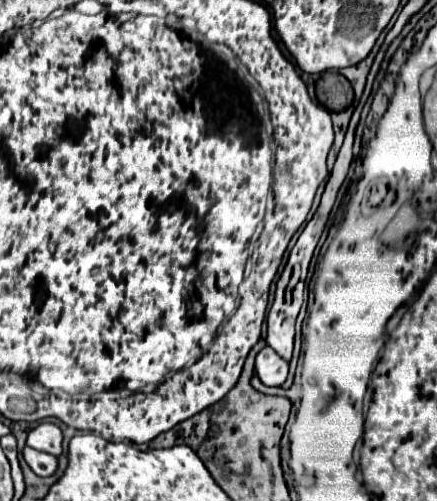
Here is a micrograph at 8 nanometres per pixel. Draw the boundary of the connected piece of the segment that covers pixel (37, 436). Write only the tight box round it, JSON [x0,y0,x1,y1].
[28,422,62,456]

